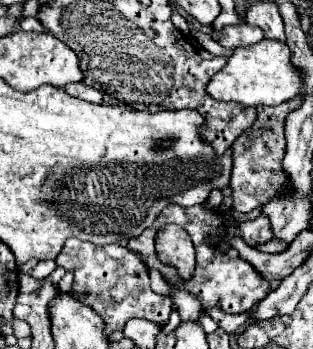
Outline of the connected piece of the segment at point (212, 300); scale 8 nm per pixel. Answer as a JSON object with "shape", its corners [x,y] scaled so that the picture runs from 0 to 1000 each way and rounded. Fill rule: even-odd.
{"shape":[[[658,579],[639,585],[639,590],[607,590],[607,596],[550,585],[550,590],[537,590],[537,596],[524,596],[511,607],[511,619],[498,625],[498,636],[479,653],[466,653],[447,676],[415,682],[409,688],[409,711],[428,716],[428,722],[460,728],[460,745],[466,745],[473,768],[511,774],[511,785],[530,802],[543,802],[550,814],[575,802],[575,814],[588,814],[588,831],[607,831],[607,837],[620,837],[639,854],[645,883],[703,877],[728,900],[799,894],[805,877],[818,871],[818,860],[831,860],[831,848],[850,848],[863,837],[863,808],[799,751],[773,745],[767,734],[760,739],[728,739],[728,728],[716,728],[703,716],[703,705],[696,705],[709,676],[722,676],[722,630],[716,630],[716,619],[696,602],[665,596]],[[530,642],[581,648],[613,682],[613,699],[620,699],[620,716],[626,716],[626,768],[620,768],[620,785],[613,785],[607,802],[581,802],[562,768],[550,768],[537,756],[518,756],[505,745],[505,728],[492,716],[492,676]]]}

